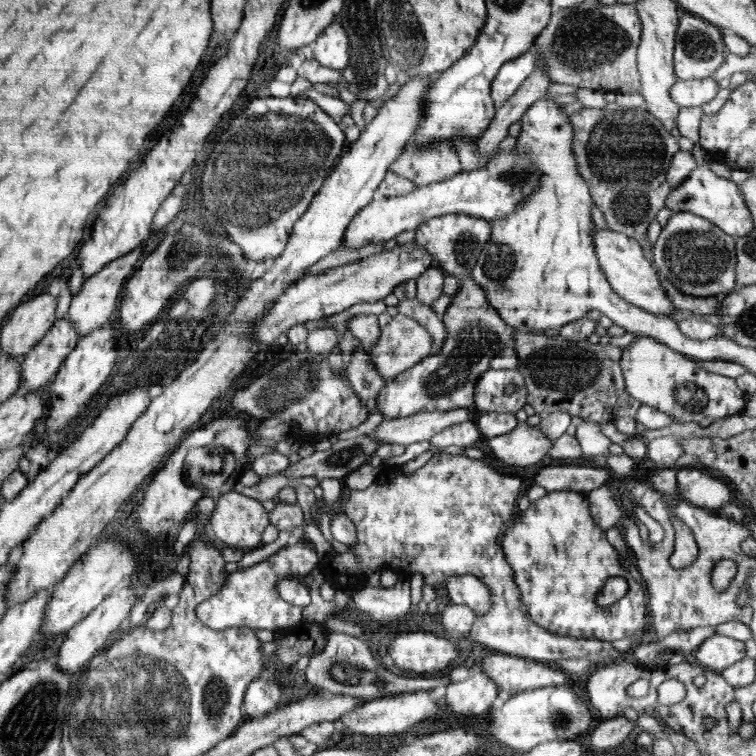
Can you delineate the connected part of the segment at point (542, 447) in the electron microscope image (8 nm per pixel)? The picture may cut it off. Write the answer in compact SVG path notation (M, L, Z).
M526 423L518 424L509 434L487 440L488 450L506 465L529 467L539 463L552 442L539 426L530 428Z

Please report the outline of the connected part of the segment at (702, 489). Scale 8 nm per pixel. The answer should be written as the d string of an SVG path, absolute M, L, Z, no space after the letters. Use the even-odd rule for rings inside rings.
M700 467L679 468L676 484L678 484L679 499L697 507L718 510L724 504L731 502L732 492L726 481L705 474Z

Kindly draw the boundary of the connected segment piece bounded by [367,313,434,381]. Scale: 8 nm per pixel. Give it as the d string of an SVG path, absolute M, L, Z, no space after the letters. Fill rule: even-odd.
M398 313L393 316L392 321L381 328L380 339L372 347L368 347L368 354L372 358L372 364L380 372L384 380L398 377L400 373L412 368L418 362L432 354L432 334L424 326L418 324L405 314Z

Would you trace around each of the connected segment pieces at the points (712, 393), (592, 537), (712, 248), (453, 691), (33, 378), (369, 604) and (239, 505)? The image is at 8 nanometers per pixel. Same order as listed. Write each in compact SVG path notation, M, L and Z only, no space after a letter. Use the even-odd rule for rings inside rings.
M634 335L634 342L622 347L620 366L632 398L666 414L678 424L694 422L700 428L708 428L718 420L743 413L749 402L747 394L736 385L735 378L702 370L698 360L670 350L656 342L656 338Z
M566 490L560 492L547 492L546 495L538 499L538 501L530 503L527 510L522 511L520 516L516 517L516 520L510 523L510 526L507 527L506 534L503 535L503 550L507 554L508 563L515 568L516 583L519 584L520 591L523 594L524 606L528 608L528 614L531 615L531 618L540 626L546 628L546 630L551 631L552 634L606 642L620 640L621 638L626 638L632 635L641 636L643 632L642 626L646 624L646 622L644 622L644 620L646 620L646 618L644 618L644 616L646 616L646 602L644 602L644 596L646 596L646 594L644 594L644 587L633 579L633 576L628 569L620 566L620 554L618 554L618 550L608 543L606 531L604 531L599 524L596 524L595 521L596 520L592 515L591 503L589 500L586 500L584 493ZM612 576L626 578L626 582L628 582L628 591L626 591L626 594L618 601L617 606L609 608L598 607L598 604L596 604L596 595L600 593L600 589L604 587L606 580L612 578Z
M674 212L663 226L651 254L657 273L688 296L725 296L738 287L735 238L696 214Z
M477 670L472 678L446 687L446 706L455 714L484 714L491 710L499 689L486 674Z
M68 316L56 320L43 340L21 359L22 375L16 395L44 390L80 338L79 327Z
M400 576L392 588L377 590L368 583L351 595L363 615L375 620L394 620L410 610L410 577Z
M239 490L231 491L216 499L216 506L209 517L208 525L214 531L216 540L223 546L246 548L246 552L252 551L252 548L259 548L260 542L263 542L262 532L265 532L268 526L268 512L262 508L262 504L257 499L252 500Z

